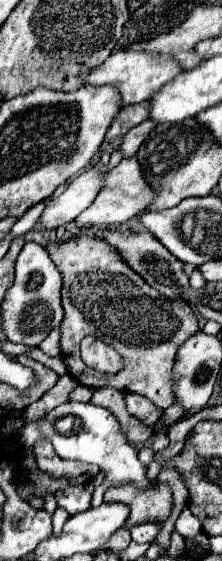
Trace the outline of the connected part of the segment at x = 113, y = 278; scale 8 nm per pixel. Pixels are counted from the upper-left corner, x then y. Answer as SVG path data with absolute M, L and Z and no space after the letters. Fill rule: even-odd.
M77 233L73 241L61 243L61 245L49 245L47 253L55 267L63 275L63 309L65 319L61 323L61 357L69 369L69 373L87 387L99 389L99 387L115 387L123 393L139 393L147 399L151 399L159 409L167 409L173 403L173 389L171 389L171 371L173 361L179 351L179 347L197 333L197 317L193 315L191 307L185 301L167 301L157 289L149 287L127 263L119 261L119 253L115 247L111 247L105 241L97 241L85 233ZM95 335L97 339L105 341L107 345L113 345L125 359L125 369L117 375L99 373L95 369L89 369L85 363L79 363L79 343L83 337Z

